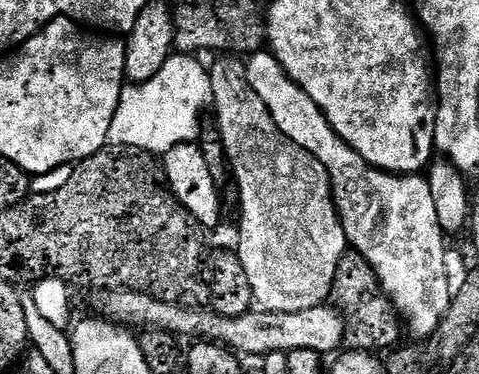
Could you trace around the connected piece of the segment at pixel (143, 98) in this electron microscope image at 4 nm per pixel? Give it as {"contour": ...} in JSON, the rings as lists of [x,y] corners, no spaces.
{"contour":[[[171,54],[170,58],[152,77],[139,86],[123,90],[116,115],[113,116],[112,133],[119,133],[123,142],[128,141],[132,148],[165,156],[173,148],[195,140],[200,123],[200,113],[206,100],[206,80],[209,78],[207,66],[203,66],[191,54]]]}

